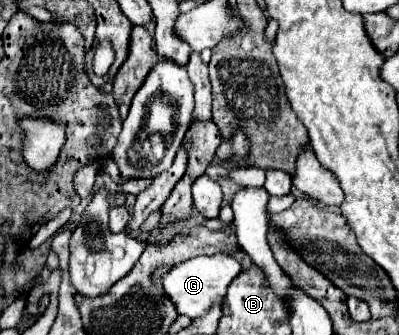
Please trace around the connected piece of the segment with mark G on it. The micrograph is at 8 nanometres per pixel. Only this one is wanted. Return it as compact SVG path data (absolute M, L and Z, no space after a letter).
M212 254L212 256L196 256L164 274L162 286L166 294L176 304L176 310L188 318L202 318L214 304L224 304L228 284L242 272L242 264L228 254Z

